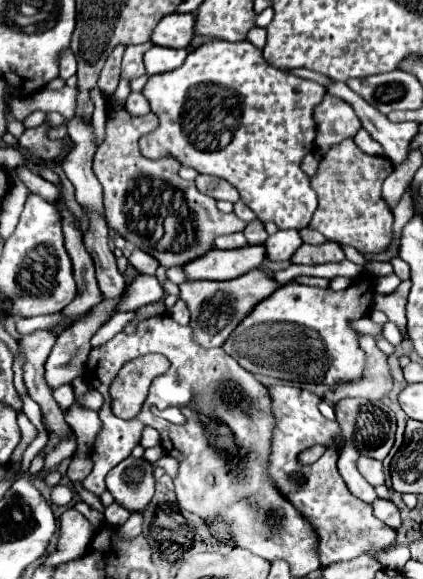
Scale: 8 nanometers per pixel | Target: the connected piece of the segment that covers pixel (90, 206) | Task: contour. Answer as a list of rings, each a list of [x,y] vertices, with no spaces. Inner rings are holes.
[[[71,118],[67,126],[67,134],[75,142],[75,148],[59,162],[65,176],[75,186],[77,202],[91,214],[105,216],[103,210],[103,188],[91,170],[95,146],[93,146],[93,128]]]

